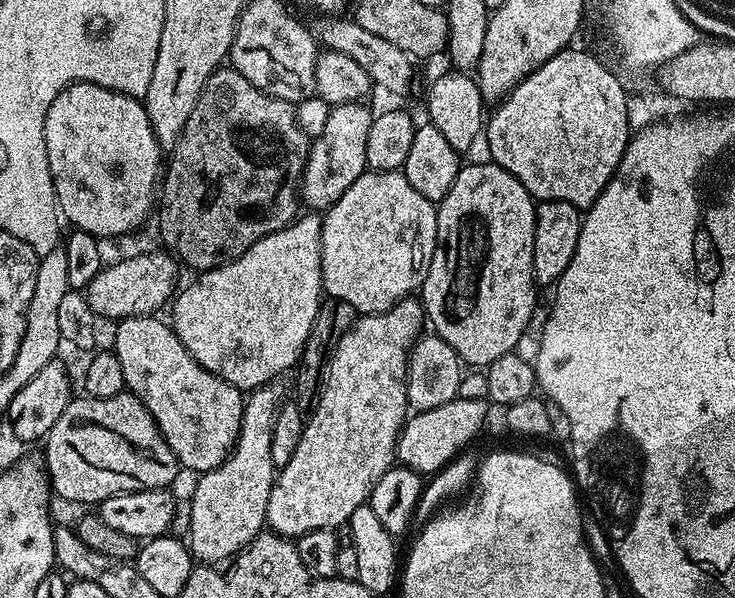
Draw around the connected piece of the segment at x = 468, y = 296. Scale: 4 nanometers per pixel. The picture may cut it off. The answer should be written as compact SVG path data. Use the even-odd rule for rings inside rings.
M491 162L485 164L468 164L461 167L460 173L454 178L454 186L450 186L450 194L446 198L438 201L436 210L436 249L430 262L430 270L426 274L424 284L418 290L419 299L424 305L424 315L427 323L432 324L431 331L435 335L441 336L447 344L460 355L461 361L465 365L476 370L487 369L489 364L494 362L494 358L502 358L502 354L517 351L520 339L524 336L524 331L528 328L528 323L532 320L532 311L536 308L536 275L534 274L534 230L536 229L536 205L537 201L532 199L532 195L502 166Z

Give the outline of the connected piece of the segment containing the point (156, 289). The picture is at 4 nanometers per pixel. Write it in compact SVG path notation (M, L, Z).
M167 251L144 252L129 260L109 263L88 283L86 297L90 310L105 321L119 322L135 316L150 316L159 313L159 308L169 303L177 291L176 268L178 261Z

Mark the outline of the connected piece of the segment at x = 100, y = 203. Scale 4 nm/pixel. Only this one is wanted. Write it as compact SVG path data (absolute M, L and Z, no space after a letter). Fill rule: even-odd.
M72 84L66 90L62 90L58 94L58 98L54 98L54 102L50 102L50 110L46 110L46 122L44 123L44 137L46 138L46 158L50 162L50 174L54 182L54 190L56 191L56 207L63 219L72 223L73 229L81 232L89 232L97 238L105 238L104 236L124 236L127 232L132 232L144 219L148 216L148 211L153 211L154 200L152 204L152 195L157 195L158 181L162 176L162 149L154 130L150 126L150 118L146 114L143 103L135 96L127 96L121 92L115 92L112 88L104 88L100 84Z

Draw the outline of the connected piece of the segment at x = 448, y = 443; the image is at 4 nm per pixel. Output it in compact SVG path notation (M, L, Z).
M461 400L446 402L434 410L417 412L404 421L404 428L396 443L396 460L403 467L412 468L421 474L435 474L465 451L464 448L484 428L489 405L483 400Z

